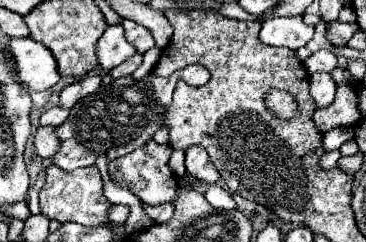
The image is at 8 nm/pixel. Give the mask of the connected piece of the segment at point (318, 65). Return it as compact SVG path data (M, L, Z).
M318 50L316 54L312 54L310 58L304 60L304 68L308 70L308 74L330 72L336 68L336 54L328 52L328 50Z

